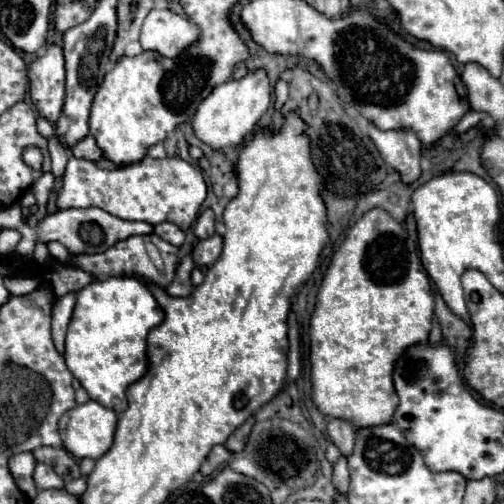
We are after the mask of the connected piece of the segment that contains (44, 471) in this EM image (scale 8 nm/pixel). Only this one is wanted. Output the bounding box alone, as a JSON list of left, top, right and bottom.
[33,464,65,490]

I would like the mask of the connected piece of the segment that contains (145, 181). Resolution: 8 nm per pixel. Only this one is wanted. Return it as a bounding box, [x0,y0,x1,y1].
[57,156,207,230]

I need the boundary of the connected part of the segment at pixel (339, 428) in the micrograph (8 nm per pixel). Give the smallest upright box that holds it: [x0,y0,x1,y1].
[327,418,355,456]

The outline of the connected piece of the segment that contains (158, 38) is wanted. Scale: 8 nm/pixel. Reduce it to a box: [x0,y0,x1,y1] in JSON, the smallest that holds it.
[141,8,197,58]

